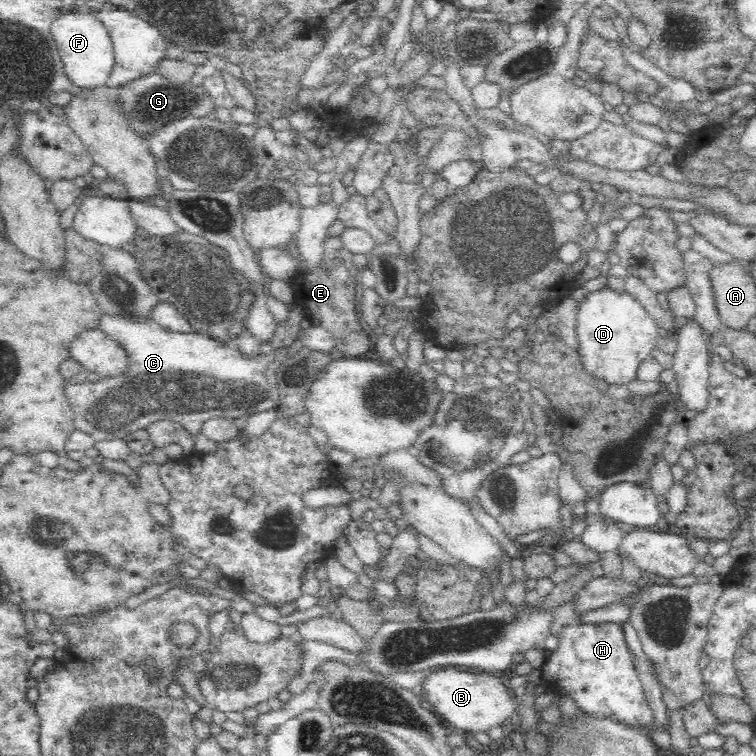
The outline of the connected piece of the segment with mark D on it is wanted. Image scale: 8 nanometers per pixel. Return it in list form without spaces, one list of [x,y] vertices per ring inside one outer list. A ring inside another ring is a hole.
[[[609,288],[586,296],[579,304],[575,327],[579,364],[594,380],[602,378],[607,384],[628,384],[636,379],[638,367],[656,348],[659,337],[657,324],[636,299],[626,291],[618,293]]]

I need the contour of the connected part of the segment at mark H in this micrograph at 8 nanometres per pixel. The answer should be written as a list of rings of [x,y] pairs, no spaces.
[[[578,623],[564,628],[558,637],[557,647],[550,652],[540,667],[544,689],[557,692],[560,696],[569,694],[576,701],[579,710],[586,714],[610,717],[638,728],[653,724],[652,709],[648,707],[641,677],[637,673],[637,658],[629,649],[622,623]]]

